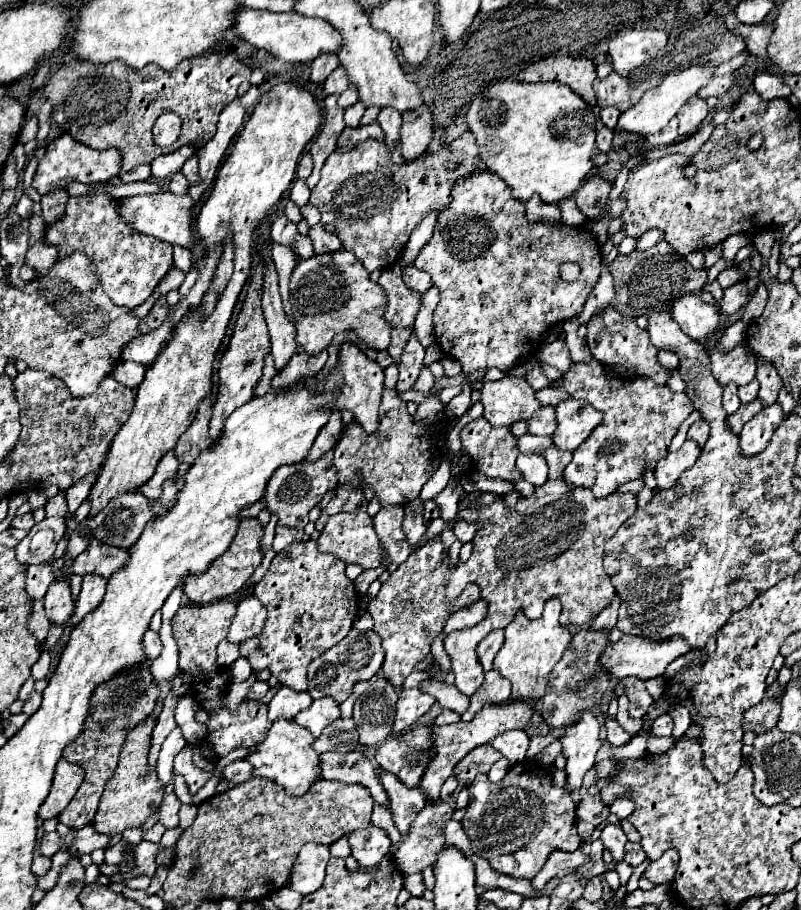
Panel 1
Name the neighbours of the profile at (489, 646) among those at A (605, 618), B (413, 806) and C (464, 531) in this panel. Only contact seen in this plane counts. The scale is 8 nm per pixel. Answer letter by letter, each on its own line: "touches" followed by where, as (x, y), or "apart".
A: apart
B: apart
C: apart

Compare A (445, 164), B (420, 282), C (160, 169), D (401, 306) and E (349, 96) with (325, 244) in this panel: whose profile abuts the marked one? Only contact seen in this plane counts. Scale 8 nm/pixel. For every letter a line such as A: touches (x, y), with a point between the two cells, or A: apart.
A: touches (333, 234)
B: apart
C: apart
D: apart
E: apart

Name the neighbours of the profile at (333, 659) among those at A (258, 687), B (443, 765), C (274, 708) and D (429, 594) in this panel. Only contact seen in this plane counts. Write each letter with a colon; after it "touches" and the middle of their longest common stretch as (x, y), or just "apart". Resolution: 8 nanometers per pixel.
A: apart
B: apart
C: touches (310, 695)
D: touches (382, 648)

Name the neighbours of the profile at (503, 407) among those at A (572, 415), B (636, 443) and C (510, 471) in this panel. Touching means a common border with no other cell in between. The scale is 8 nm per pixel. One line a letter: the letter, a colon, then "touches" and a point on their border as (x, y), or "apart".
A: apart
B: touches (529, 384)
C: touches (493, 424)

